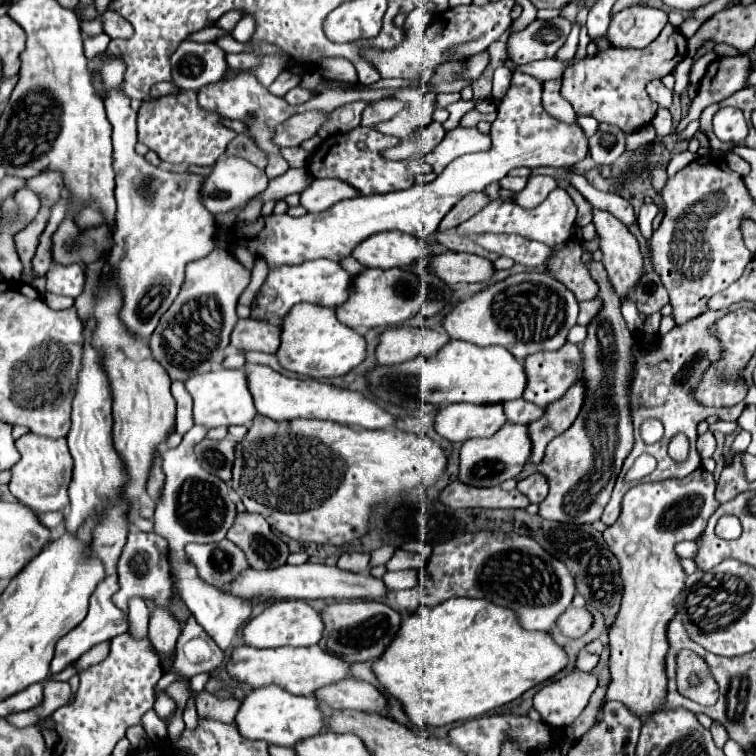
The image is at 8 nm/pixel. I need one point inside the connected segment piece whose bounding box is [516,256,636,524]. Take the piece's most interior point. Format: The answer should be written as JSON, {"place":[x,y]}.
{"place":[581,465]}

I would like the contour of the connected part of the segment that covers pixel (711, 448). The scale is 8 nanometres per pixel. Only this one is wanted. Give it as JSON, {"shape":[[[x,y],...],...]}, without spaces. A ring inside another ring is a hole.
{"shape":[[[708,430],[708,434],[702,434],[702,436],[699,436],[696,442],[696,448],[702,459],[710,458],[716,450],[714,434]]]}

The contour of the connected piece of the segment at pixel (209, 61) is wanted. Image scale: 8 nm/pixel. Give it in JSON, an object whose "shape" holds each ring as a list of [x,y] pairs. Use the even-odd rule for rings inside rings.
{"shape":[[[184,40],[170,58],[172,82],[182,90],[194,92],[216,84],[226,70],[224,56],[226,54],[212,42],[196,44]]]}

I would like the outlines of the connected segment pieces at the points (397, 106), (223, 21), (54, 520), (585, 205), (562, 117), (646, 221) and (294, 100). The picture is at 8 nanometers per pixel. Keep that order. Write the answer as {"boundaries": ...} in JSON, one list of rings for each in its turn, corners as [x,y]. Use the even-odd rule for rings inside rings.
{"boundaries":[[[[384,98],[384,100],[372,102],[372,104],[362,112],[362,124],[364,124],[364,126],[372,126],[372,124],[376,124],[376,122],[390,120],[390,118],[396,116],[402,108],[404,108],[404,102],[400,102],[398,98]]],[[[228,12],[228,14],[224,14],[224,16],[216,22],[216,26],[222,28],[222,30],[226,30],[226,32],[232,32],[234,26],[236,26],[236,22],[238,22],[240,18],[242,18],[242,12]]],[[[46,512],[46,514],[38,514],[38,520],[46,526],[46,528],[56,528],[58,524],[62,524],[64,522],[64,514],[50,514],[50,512]]],[[[568,186],[566,192],[574,198],[574,202],[576,202],[576,206],[578,206],[578,220],[576,220],[576,224],[578,224],[578,226],[590,224],[590,222],[592,222],[592,204],[590,204],[574,186]]],[[[546,80],[544,82],[544,90],[542,90],[542,106],[548,114],[552,114],[556,120],[560,122],[568,122],[568,124],[574,124],[576,120],[576,112],[572,110],[570,102],[566,102],[562,96],[560,96],[560,84],[562,80]]],[[[654,203],[643,204],[642,208],[640,208],[636,222],[644,238],[652,236],[652,222],[654,222],[656,214],[658,214],[658,207]]],[[[296,86],[296,88],[292,88],[290,92],[288,92],[288,104],[304,104],[308,98],[310,98],[312,94],[310,94],[310,90],[304,90],[304,88],[300,88],[300,86]]]]}

